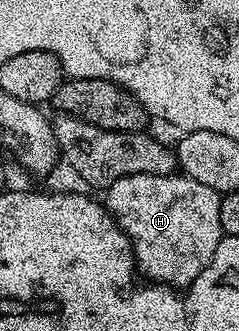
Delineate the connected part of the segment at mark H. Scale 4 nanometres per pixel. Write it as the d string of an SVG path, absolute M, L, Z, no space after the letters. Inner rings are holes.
M129 174L114 180L105 196L107 211L131 239L133 263L144 281L166 284L176 290L190 288L201 270L211 264L217 246L223 241L223 196L189 176Z

